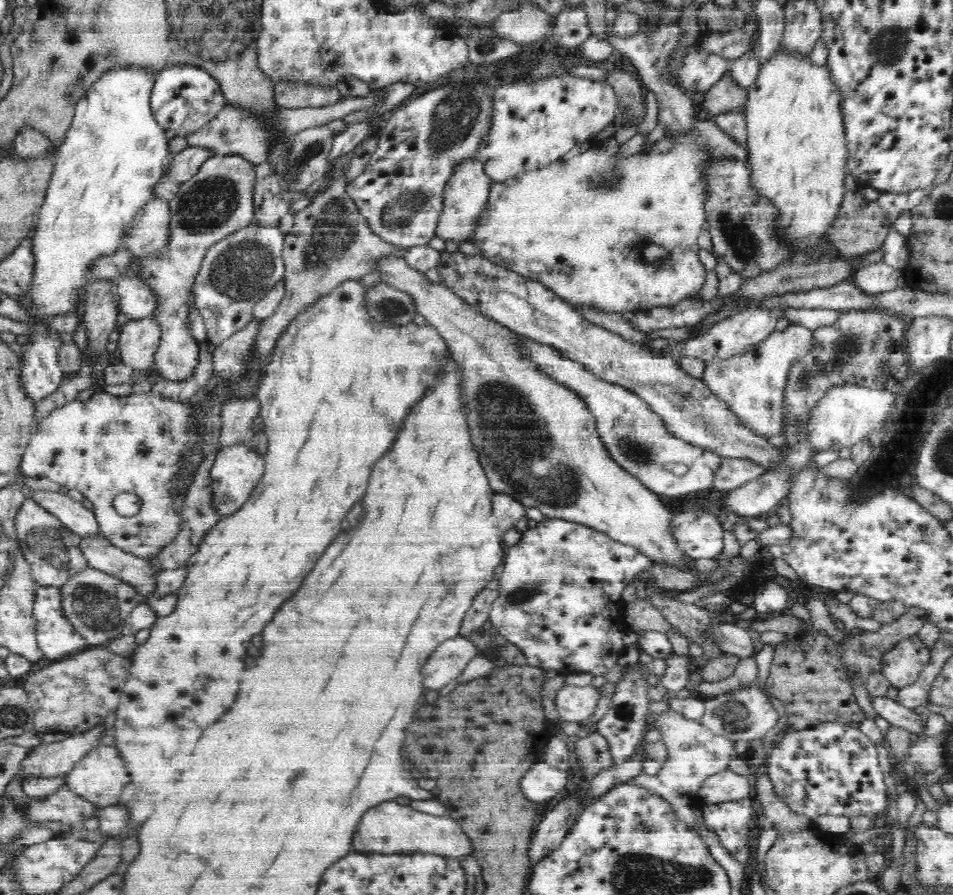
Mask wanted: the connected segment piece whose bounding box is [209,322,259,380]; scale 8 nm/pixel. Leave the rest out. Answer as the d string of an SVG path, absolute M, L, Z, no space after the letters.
M251 322L248 327L236 332L218 346L209 348L209 352L213 355L214 374L220 380L234 378L246 370L248 354L258 334L258 327L256 322Z

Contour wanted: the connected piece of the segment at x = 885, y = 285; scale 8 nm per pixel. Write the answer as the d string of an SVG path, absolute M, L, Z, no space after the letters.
M884 260L858 269L852 276L852 283L868 294L880 294L906 287L901 270L892 268Z

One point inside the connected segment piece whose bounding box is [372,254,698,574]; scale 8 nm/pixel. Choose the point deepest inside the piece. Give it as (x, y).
(538, 443)

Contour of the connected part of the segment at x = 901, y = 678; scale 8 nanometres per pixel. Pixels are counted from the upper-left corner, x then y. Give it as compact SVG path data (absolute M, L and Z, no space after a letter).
M914 634L888 651L882 674L897 689L914 684L918 675L928 666L930 652L926 644Z

